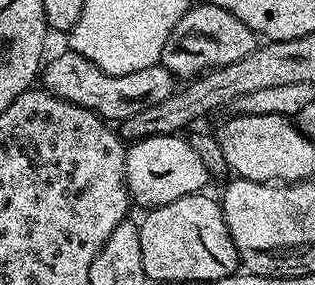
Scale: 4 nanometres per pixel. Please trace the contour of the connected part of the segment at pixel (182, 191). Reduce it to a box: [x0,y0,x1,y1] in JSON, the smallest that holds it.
[125,134,211,208]

